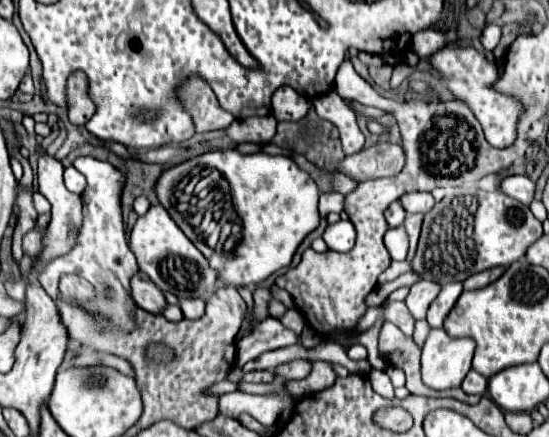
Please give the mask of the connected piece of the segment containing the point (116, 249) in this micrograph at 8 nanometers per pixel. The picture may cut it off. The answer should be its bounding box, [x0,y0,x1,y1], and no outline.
[22,157,138,329]

